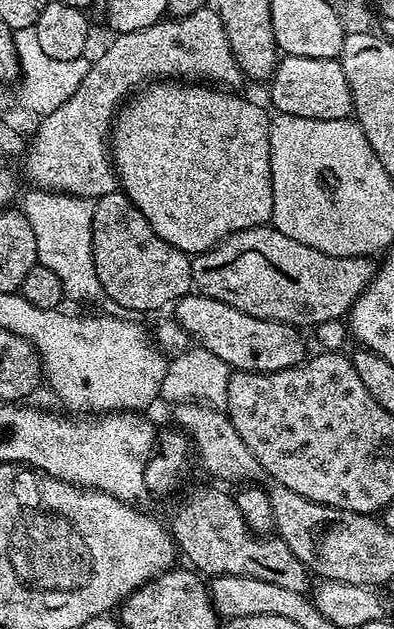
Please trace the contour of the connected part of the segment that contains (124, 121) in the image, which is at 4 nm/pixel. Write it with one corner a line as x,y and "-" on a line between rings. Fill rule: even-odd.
157,79
121,108
110,134
119,188
146,215
150,227
178,251
205,253
238,231
267,225
274,211
270,171
270,117
260,105
212,83

